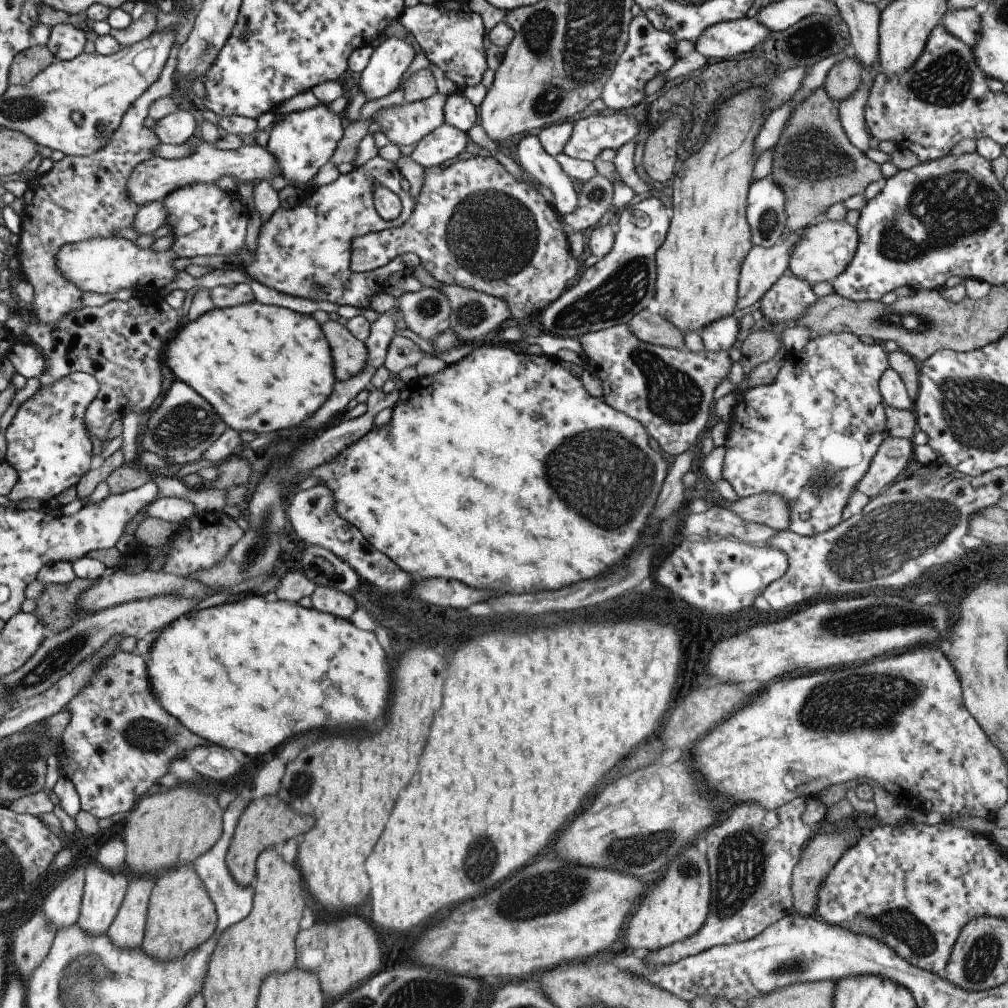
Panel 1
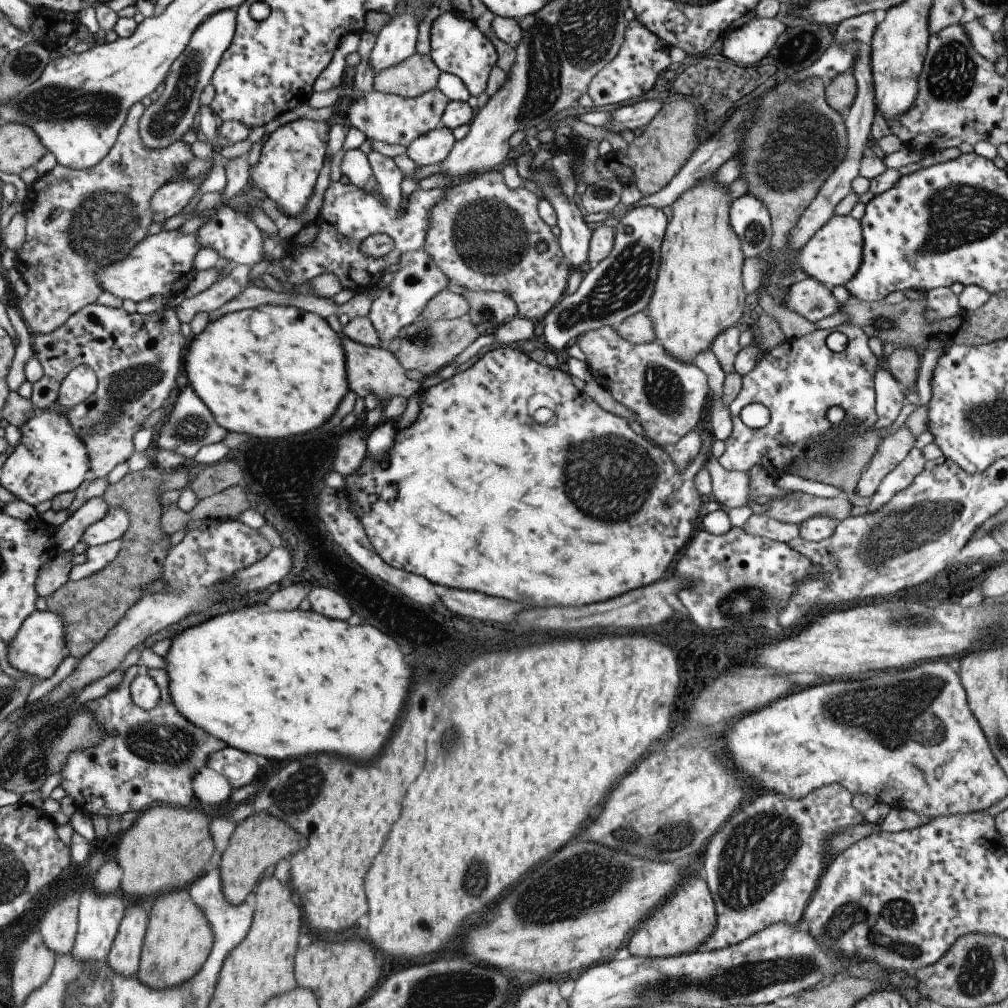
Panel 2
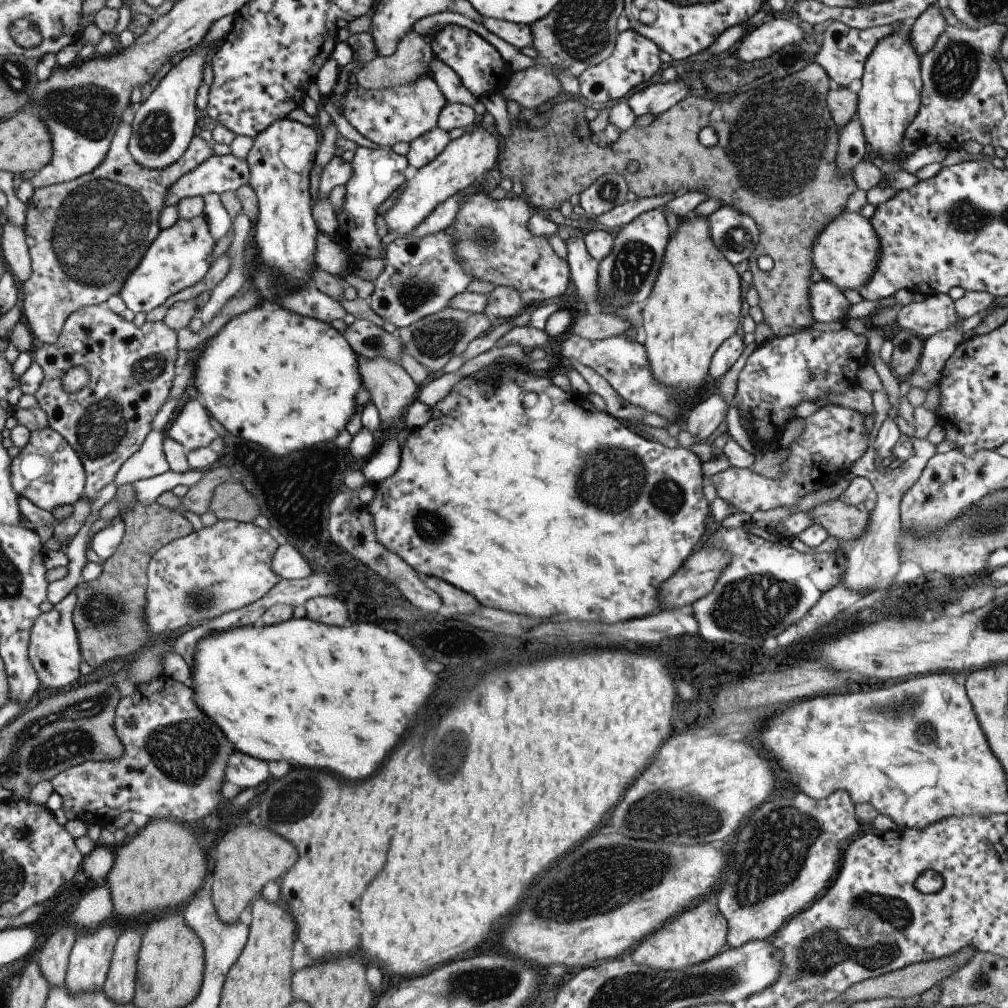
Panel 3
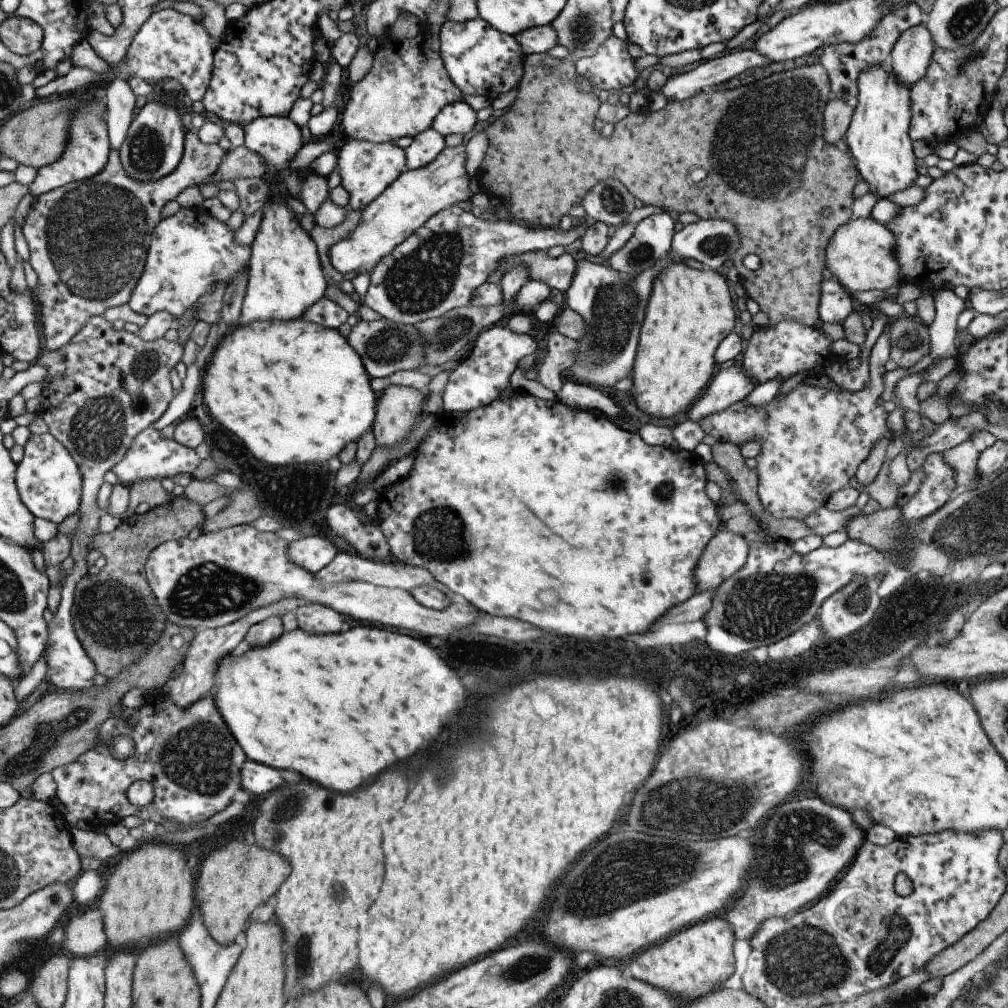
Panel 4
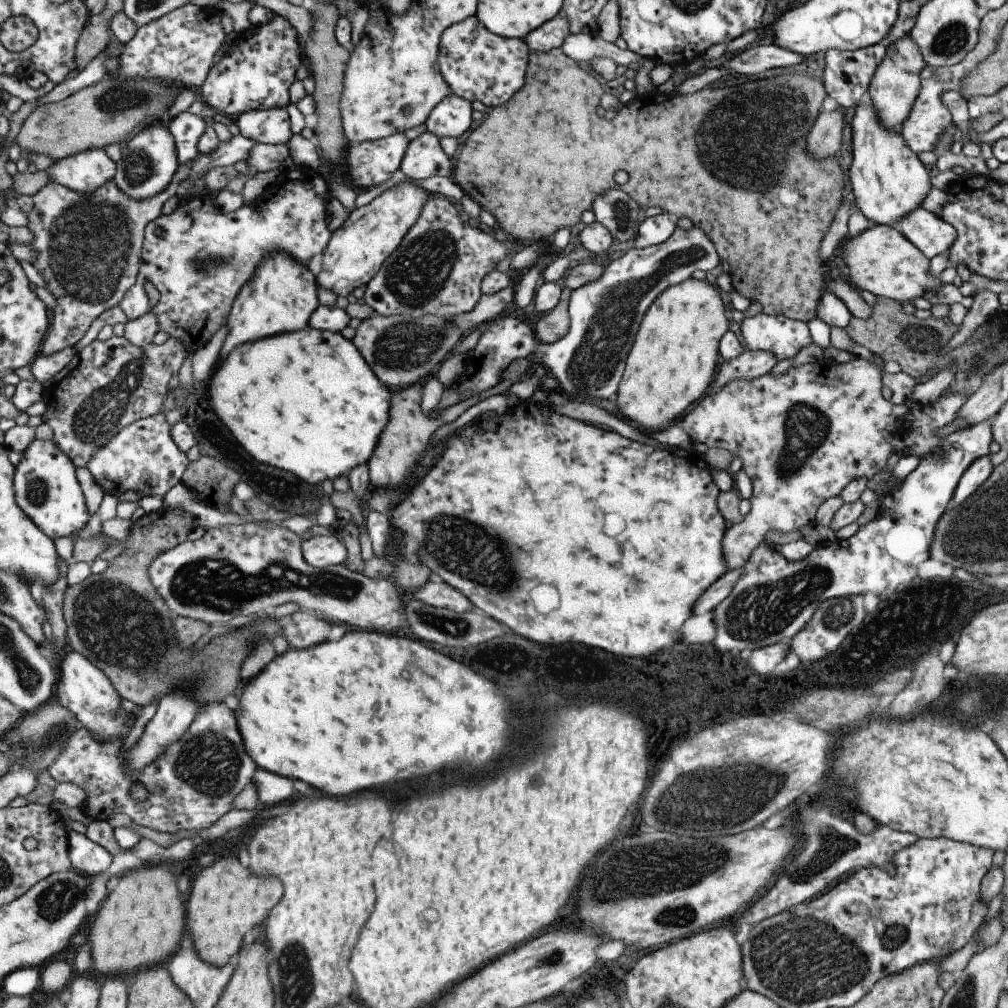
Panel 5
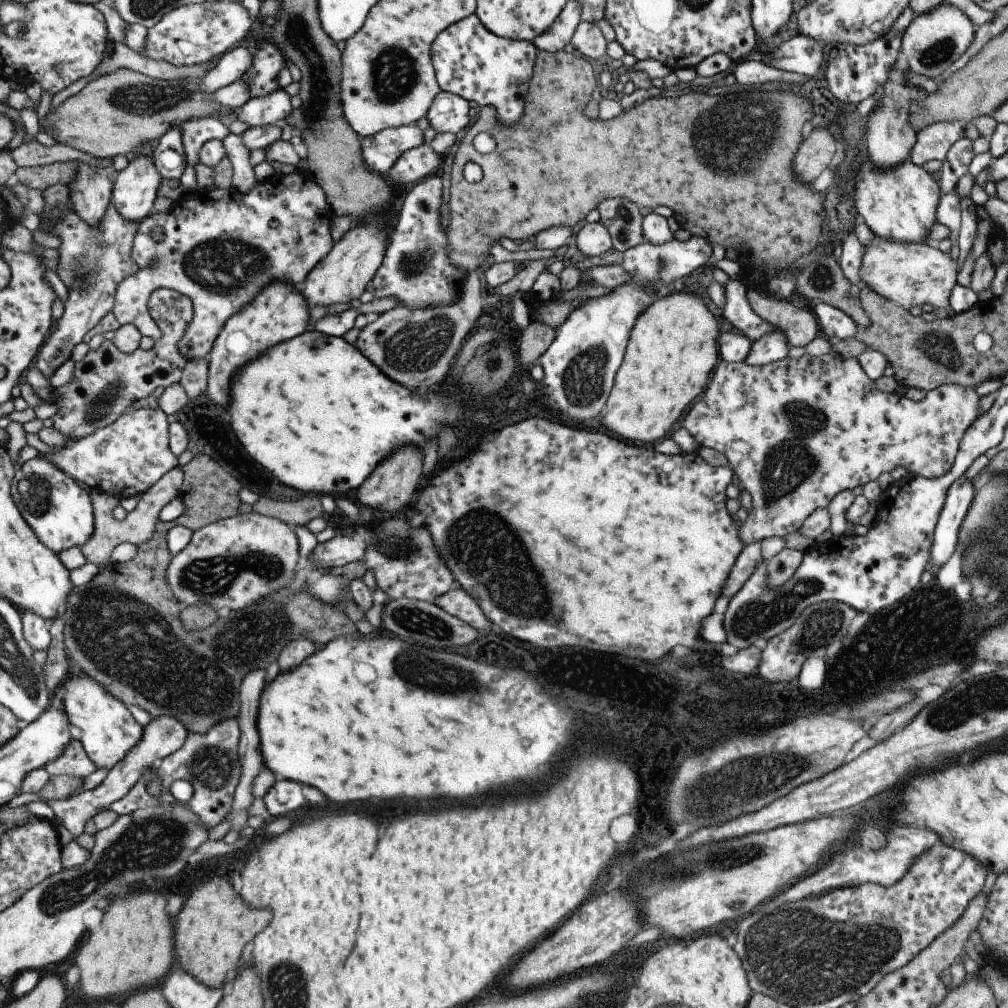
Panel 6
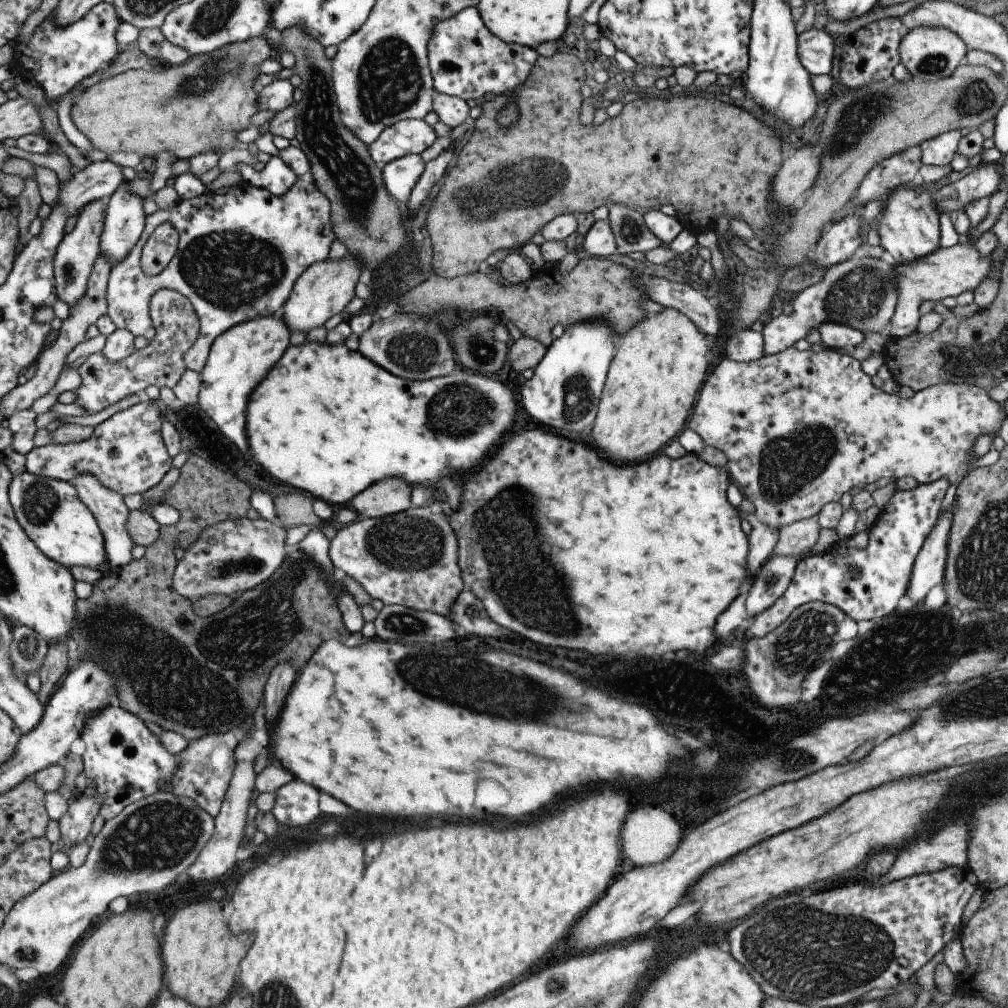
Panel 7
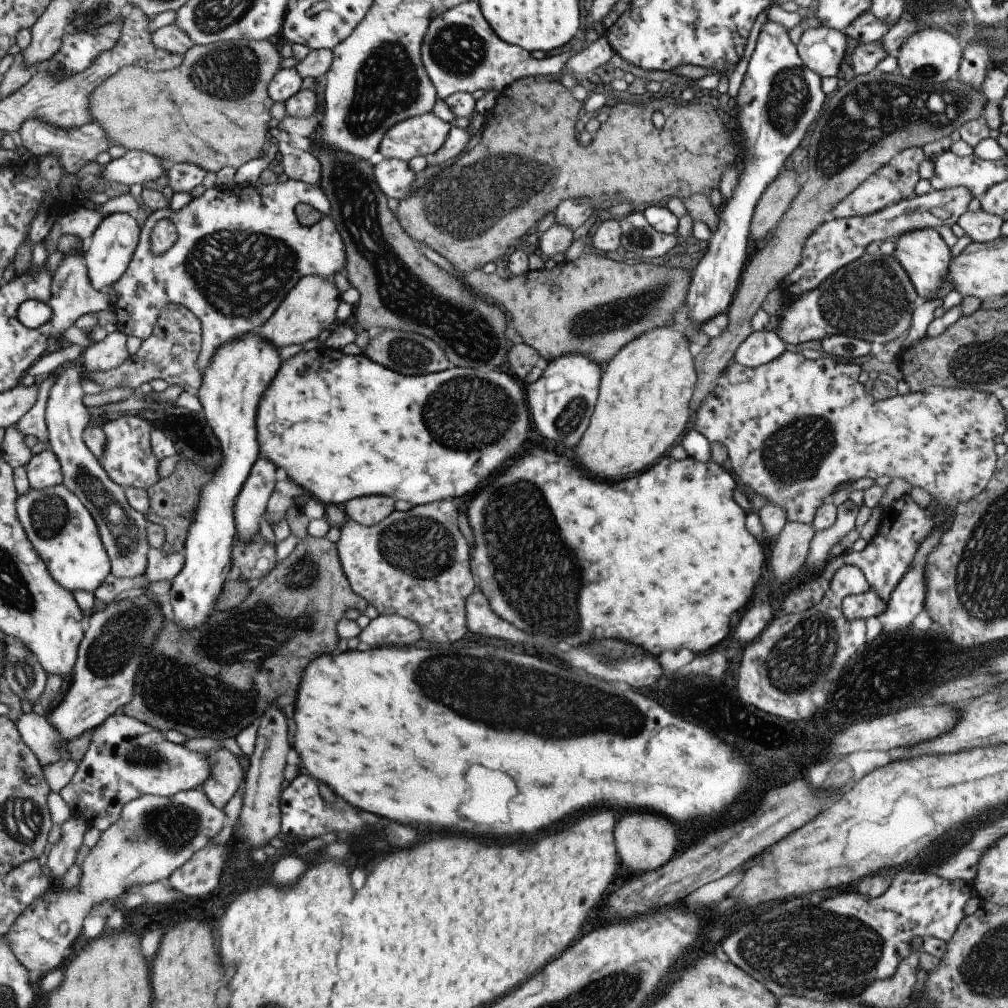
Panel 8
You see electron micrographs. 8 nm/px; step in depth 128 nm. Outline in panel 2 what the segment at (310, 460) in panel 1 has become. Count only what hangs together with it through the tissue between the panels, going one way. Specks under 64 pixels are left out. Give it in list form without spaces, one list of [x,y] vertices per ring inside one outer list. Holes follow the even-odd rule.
[[[351,427],[350,434],[342,436],[338,440],[338,452],[336,452],[336,460],[332,461],[332,470],[341,474],[344,478],[354,474],[362,462],[364,462],[364,456],[367,453],[366,440],[369,428]]]

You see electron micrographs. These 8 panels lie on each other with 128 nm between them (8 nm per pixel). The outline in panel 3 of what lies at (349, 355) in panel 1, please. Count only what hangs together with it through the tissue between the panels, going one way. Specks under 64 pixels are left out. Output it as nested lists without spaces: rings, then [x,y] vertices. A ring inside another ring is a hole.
[[[356,354],[356,358],[358,358],[358,372],[362,376],[362,387],[369,392],[370,403],[378,409],[382,426],[392,426],[392,424],[400,422],[408,406],[417,400],[420,385],[417,385],[402,368],[399,360],[364,358],[360,354]]]

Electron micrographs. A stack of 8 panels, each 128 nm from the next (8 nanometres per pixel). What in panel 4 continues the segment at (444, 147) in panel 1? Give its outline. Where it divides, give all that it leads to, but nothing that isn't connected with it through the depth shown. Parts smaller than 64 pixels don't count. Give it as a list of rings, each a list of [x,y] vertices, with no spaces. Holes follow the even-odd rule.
[[[432,127],[417,134],[412,143],[405,148],[409,170],[418,169],[434,162],[436,156],[446,147],[445,137]]]

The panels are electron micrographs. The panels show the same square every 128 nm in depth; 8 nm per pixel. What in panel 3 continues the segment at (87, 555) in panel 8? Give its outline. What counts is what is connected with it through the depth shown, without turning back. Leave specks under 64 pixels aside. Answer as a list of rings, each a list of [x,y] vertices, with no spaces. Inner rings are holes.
[[[50,426],[31,431],[30,440],[10,464],[10,480],[16,494],[48,512],[58,506],[73,505],[81,498],[85,478],[84,464],[77,451]]]

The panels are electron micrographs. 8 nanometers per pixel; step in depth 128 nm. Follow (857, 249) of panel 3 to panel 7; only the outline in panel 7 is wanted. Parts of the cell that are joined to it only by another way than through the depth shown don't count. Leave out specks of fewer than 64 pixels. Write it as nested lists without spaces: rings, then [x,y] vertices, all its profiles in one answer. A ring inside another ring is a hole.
[[[957,243],[951,247],[939,247],[936,252],[906,264],[894,264],[897,266],[898,302],[896,302],[895,315],[892,317],[887,330],[880,335],[866,334],[864,342],[874,353],[883,352],[886,342],[896,341],[897,338],[908,337],[913,333],[914,326],[918,323],[920,304],[925,301],[937,302],[948,296],[960,296],[966,290],[976,290],[978,285],[985,284],[986,276],[994,270],[994,256],[982,256],[975,246],[969,243]]]

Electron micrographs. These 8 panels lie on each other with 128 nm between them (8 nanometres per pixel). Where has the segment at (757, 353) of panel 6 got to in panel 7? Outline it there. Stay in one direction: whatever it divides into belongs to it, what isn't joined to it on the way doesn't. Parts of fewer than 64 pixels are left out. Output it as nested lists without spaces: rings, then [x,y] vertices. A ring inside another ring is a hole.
[[[858,249],[843,263],[831,266],[824,278],[799,292],[790,315],[781,314],[763,326],[764,357],[781,353],[790,347],[799,347],[803,339],[824,322],[851,325],[863,335],[880,335],[888,329],[898,302],[897,266],[870,258]]]

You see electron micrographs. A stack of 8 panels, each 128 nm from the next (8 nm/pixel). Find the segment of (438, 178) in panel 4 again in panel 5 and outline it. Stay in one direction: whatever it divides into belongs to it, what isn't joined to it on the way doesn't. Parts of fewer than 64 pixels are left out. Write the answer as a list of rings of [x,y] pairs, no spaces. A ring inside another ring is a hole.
[[[404,181],[385,190],[368,204],[354,209],[348,220],[335,230],[323,252],[322,271],[316,276],[319,288],[326,288],[336,296],[348,296],[358,286],[364,286],[380,270],[386,258],[401,245],[408,230],[418,222],[422,208],[432,198],[412,181]]]

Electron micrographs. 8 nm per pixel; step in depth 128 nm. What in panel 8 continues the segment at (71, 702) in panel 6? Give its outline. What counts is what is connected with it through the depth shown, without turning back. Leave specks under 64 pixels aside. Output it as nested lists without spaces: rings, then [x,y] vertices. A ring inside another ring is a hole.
[[[119,711],[92,729],[90,746],[82,762],[78,763],[74,776],[59,794],[70,807],[72,815],[82,814],[82,818],[86,818],[88,827],[98,828],[103,833],[120,818],[124,805],[130,801],[144,795],[169,797],[180,791],[202,787],[206,778],[211,778],[212,771],[208,756],[206,758],[204,756],[205,753],[190,752],[186,750],[186,746],[168,741],[165,733]]]

